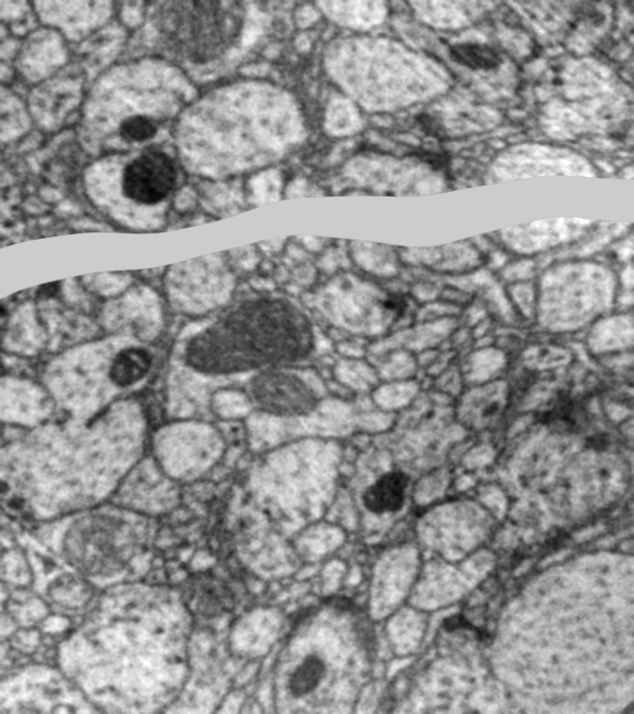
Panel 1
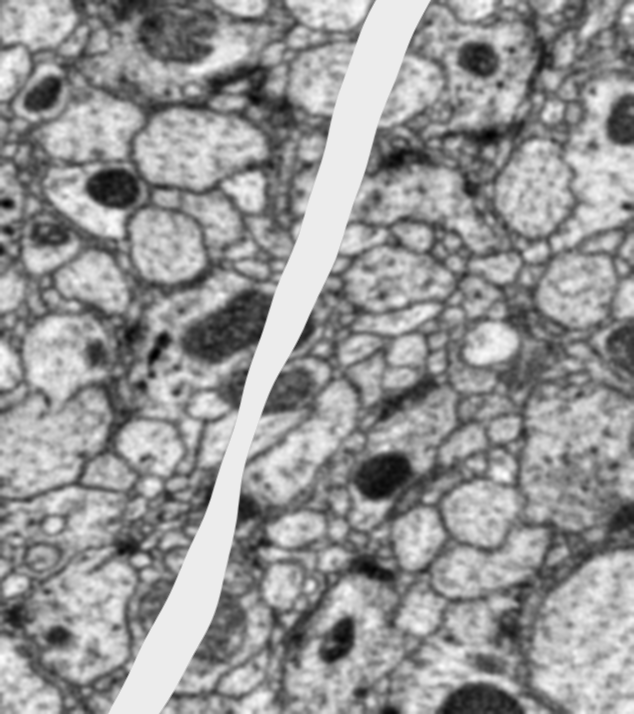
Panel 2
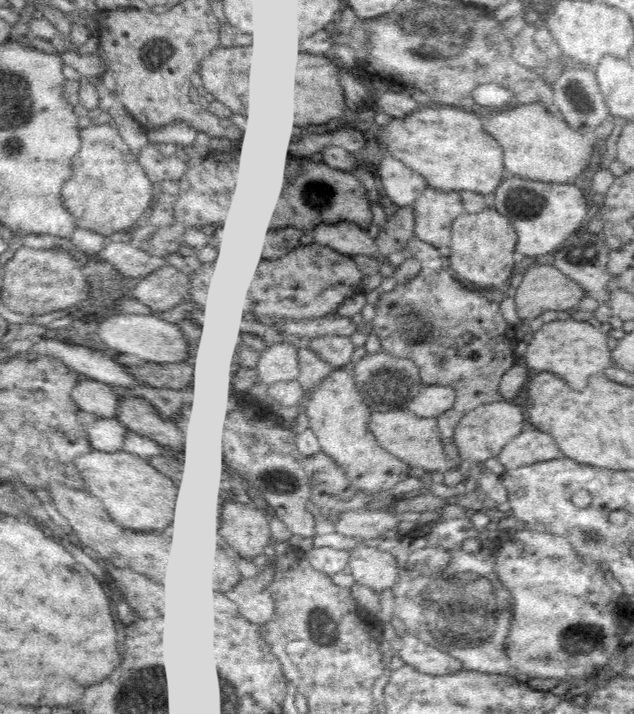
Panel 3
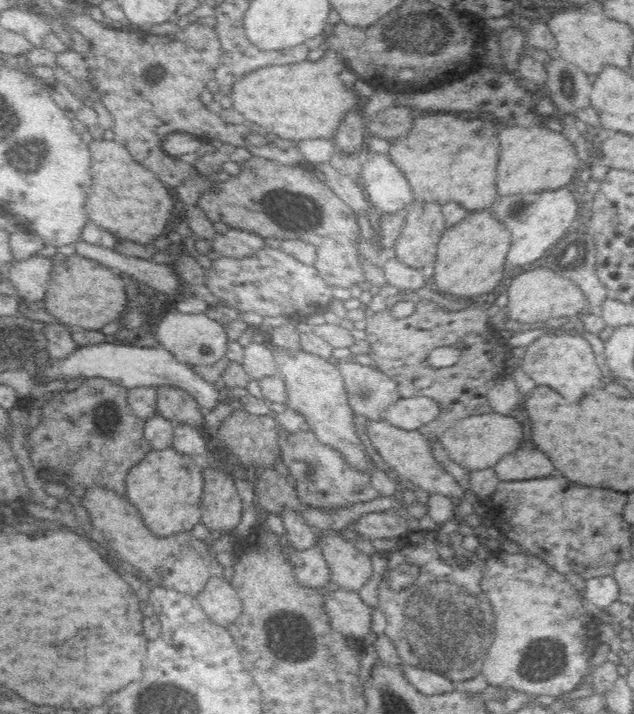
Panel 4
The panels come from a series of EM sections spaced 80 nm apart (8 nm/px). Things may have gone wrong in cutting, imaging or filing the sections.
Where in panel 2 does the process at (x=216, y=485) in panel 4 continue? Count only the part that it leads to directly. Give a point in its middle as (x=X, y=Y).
(x=418, y=534)

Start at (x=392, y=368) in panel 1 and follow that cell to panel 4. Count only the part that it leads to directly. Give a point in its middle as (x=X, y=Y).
(x=258, y=362)

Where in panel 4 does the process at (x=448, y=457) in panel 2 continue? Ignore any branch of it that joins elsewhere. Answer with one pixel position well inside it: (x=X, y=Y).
(x=177, y=406)

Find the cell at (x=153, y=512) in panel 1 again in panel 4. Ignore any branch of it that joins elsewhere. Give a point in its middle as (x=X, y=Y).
(x=526, y=464)

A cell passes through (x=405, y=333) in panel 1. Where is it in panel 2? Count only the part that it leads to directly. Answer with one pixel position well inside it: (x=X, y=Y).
(x=395, y=325)

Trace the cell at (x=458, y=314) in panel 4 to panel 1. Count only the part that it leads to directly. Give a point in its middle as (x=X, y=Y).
(x=217, y=352)

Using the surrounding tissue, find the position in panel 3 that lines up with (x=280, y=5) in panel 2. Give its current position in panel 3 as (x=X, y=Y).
(x=339, y=6)

